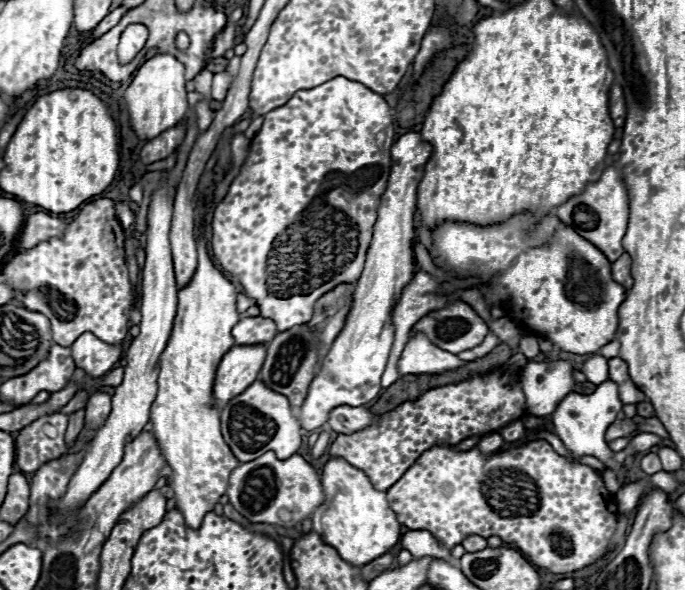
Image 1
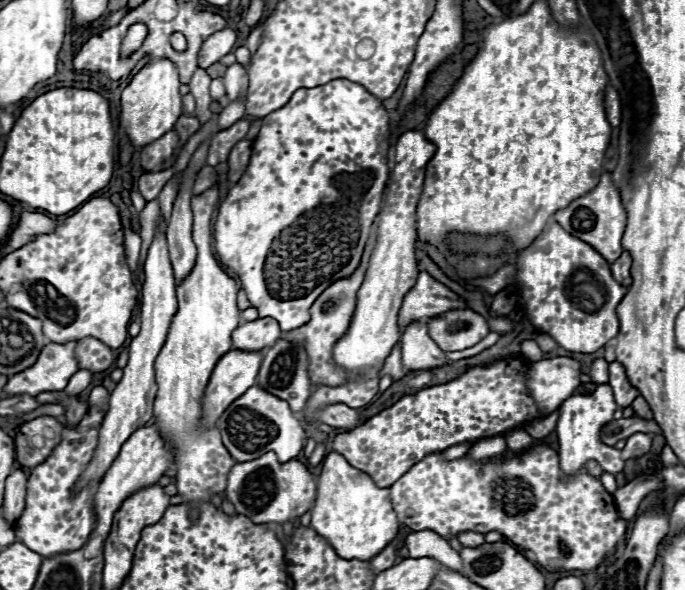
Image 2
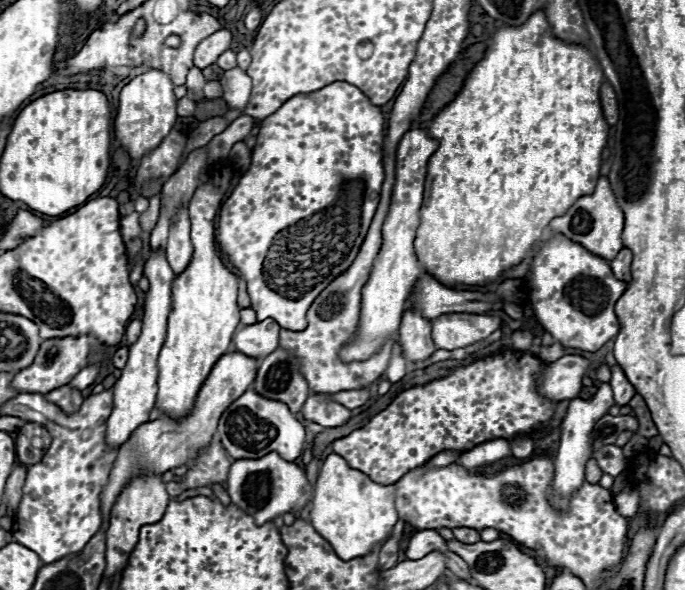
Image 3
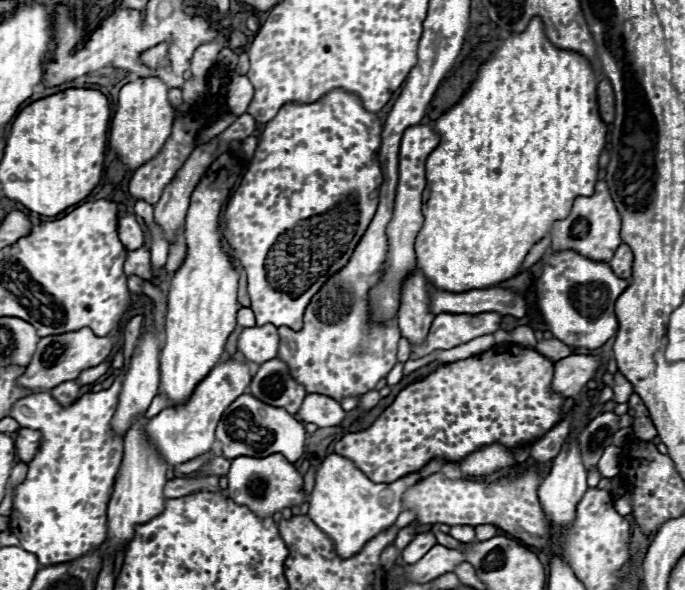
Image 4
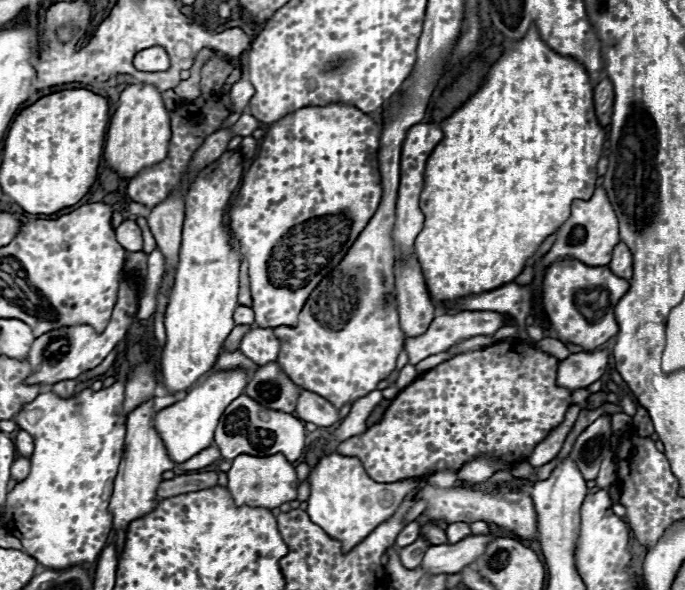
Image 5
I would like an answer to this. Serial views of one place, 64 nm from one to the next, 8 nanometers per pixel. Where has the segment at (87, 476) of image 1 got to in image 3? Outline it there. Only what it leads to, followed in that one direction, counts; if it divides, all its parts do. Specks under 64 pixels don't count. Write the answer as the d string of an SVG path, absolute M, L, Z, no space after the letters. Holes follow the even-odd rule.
M152 252L144 265L144 276L150 282L150 290L146 294L144 304L144 318L142 318L142 330L138 340L130 346L130 358L126 366L122 368L122 376L114 384L114 410L106 422L106 442L108 446L118 446L130 438L130 434L144 422L148 422L148 414L156 400L156 380L158 380L158 354L166 338L166 322L172 308L170 300L170 288L174 280L174 272L170 270L166 256Z

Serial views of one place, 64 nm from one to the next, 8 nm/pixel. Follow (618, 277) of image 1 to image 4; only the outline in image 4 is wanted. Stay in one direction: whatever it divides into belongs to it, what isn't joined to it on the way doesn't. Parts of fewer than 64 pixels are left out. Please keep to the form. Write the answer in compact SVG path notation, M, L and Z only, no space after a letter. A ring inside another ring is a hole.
M620 244L614 258L608 264L616 276L630 280L630 276L632 276L632 250L626 244Z

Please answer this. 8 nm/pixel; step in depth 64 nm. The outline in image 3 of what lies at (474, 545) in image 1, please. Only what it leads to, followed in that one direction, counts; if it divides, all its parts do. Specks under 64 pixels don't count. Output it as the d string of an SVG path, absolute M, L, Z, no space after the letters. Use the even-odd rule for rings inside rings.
M454 528L454 538L464 544L474 544L480 540L480 534L474 532L474 528Z

